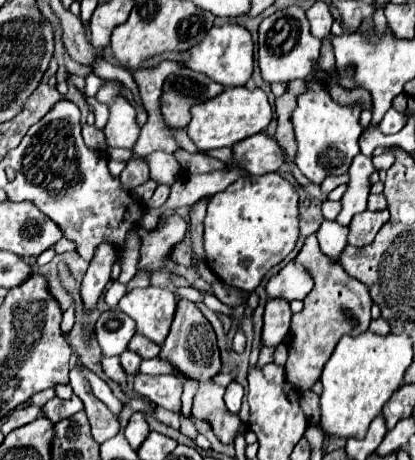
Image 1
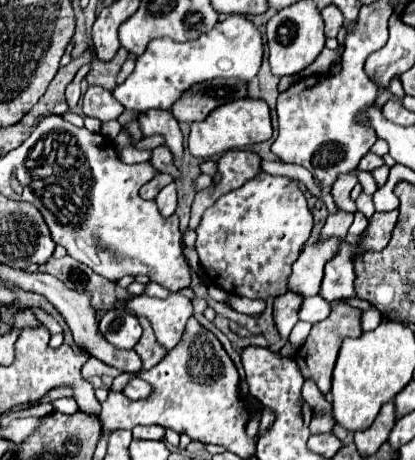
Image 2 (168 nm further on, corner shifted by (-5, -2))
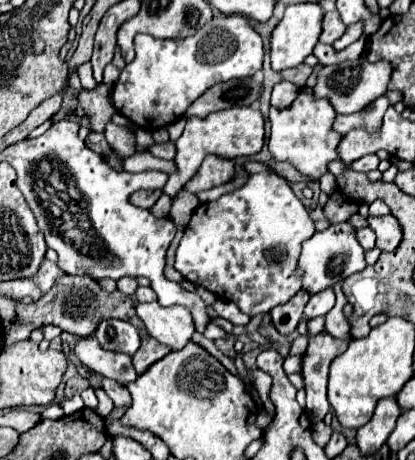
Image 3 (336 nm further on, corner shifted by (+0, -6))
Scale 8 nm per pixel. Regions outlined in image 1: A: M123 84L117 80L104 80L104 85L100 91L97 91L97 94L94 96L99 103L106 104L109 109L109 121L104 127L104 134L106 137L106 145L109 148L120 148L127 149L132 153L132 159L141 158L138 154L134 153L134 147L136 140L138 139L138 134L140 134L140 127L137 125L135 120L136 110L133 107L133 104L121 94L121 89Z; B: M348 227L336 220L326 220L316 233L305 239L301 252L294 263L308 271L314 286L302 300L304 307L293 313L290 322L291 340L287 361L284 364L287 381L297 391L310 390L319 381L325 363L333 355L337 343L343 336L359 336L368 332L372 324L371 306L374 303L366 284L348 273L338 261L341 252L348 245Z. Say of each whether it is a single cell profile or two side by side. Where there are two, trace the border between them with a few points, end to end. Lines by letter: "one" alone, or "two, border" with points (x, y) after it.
A: one
B: two, border (316, 233), (321, 251), (337, 261)

